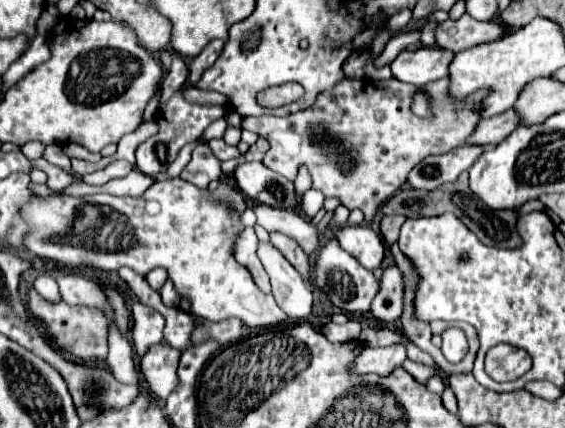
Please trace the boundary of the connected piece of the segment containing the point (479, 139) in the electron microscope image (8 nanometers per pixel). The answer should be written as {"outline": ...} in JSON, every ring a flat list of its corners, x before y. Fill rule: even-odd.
{"outline":[[506,110,504,114,498,114,494,118,482,120,474,134,468,138,468,144,480,144,480,146,496,146,502,142,516,126,520,124,518,114,514,110]]}

